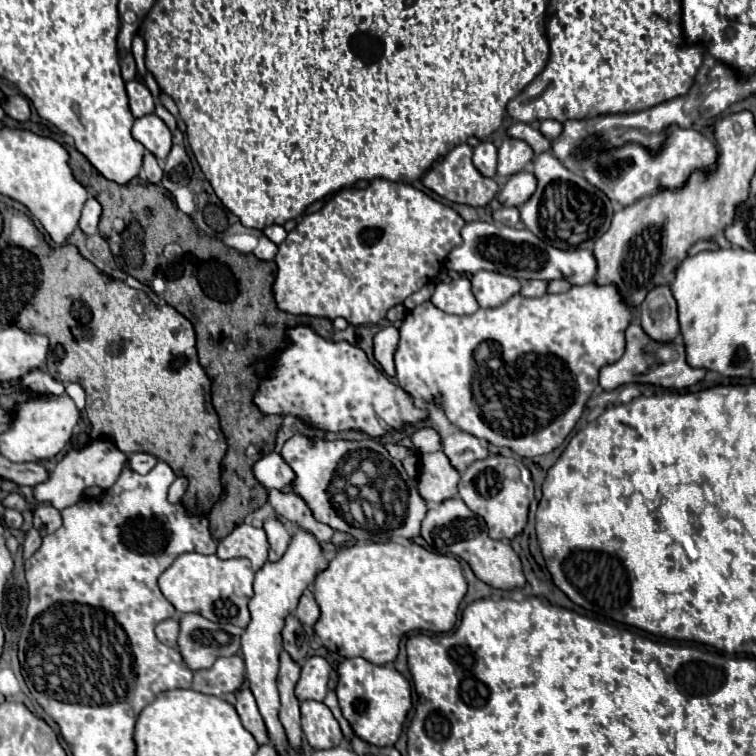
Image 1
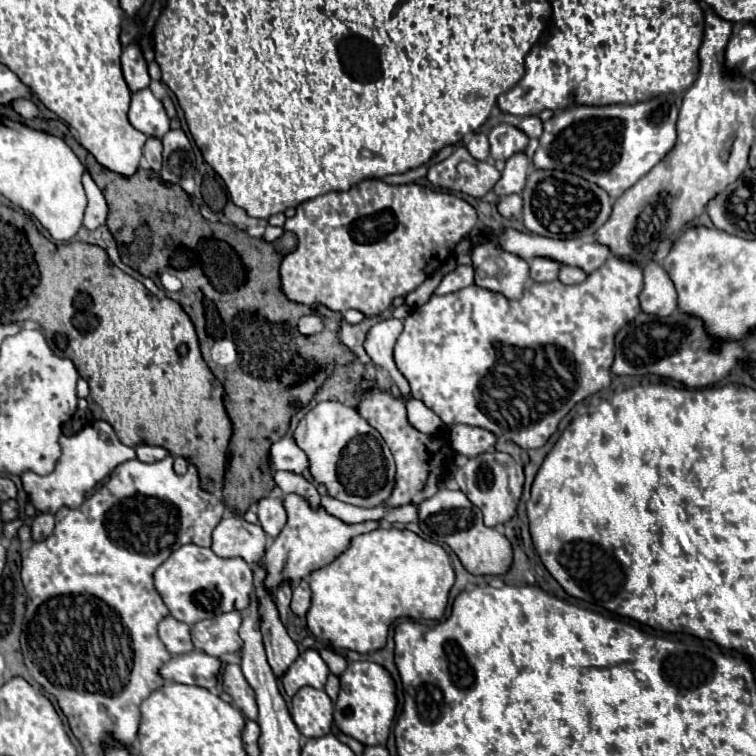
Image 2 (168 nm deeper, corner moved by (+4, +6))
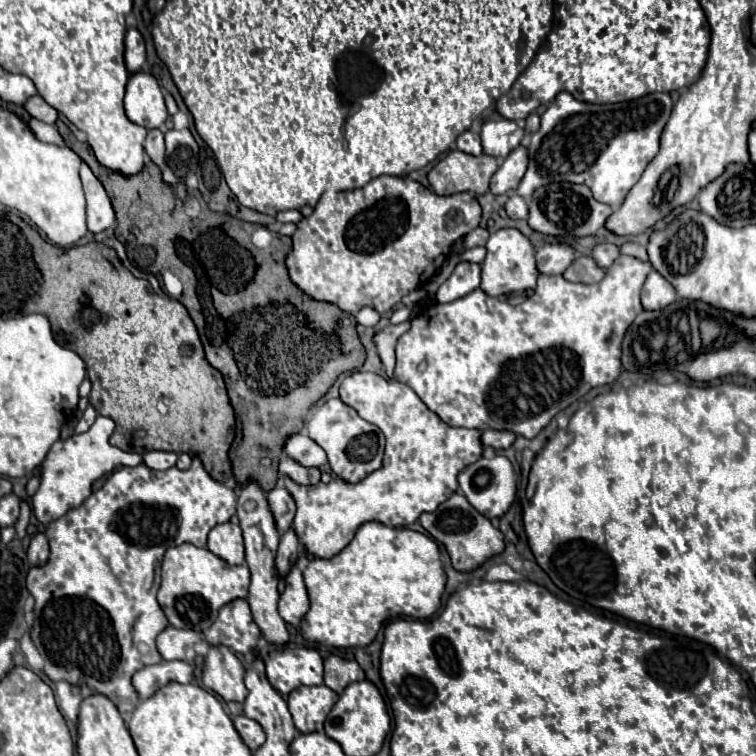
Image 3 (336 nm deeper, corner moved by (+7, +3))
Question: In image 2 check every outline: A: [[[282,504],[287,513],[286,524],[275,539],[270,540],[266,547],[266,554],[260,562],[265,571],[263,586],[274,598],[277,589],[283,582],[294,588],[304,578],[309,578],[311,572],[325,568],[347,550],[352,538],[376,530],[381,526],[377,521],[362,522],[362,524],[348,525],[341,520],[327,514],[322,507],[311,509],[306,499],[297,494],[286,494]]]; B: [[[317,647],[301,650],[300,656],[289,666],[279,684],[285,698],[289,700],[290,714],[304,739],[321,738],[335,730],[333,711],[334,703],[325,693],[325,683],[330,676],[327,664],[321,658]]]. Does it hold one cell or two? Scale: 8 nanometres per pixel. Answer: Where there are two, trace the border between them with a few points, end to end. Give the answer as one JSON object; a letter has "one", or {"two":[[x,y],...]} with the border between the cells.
{"A":"one","B":{"two":[[323,689],[304,685],[290,699]]}}

